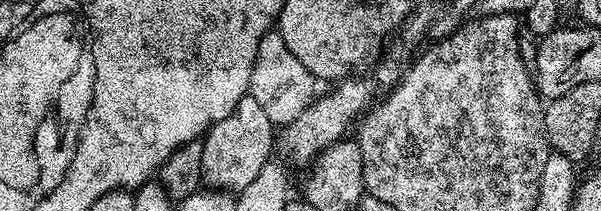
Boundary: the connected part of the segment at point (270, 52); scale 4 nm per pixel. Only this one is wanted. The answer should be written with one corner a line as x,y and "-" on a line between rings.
279,31
268,32
258,43
258,55
250,75
248,92
266,110
273,127
294,123
294,119
298,119
298,115
302,115
302,111
306,111
306,107
310,107
310,103
316,100
316,85
318,86
317,78
306,71
302,63
298,63
298,58
290,52
290,47
286,47
286,39
282,39

